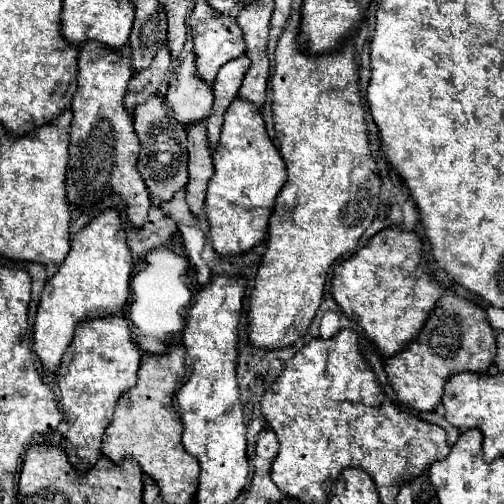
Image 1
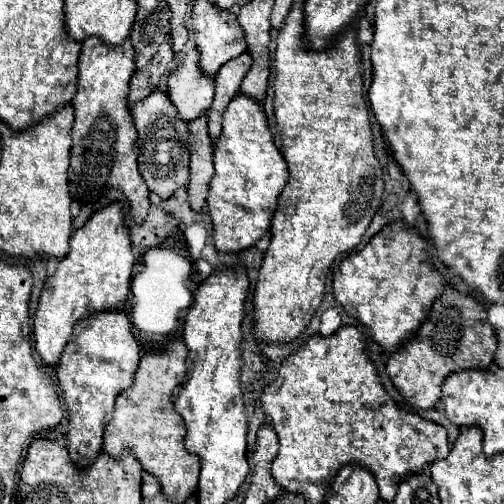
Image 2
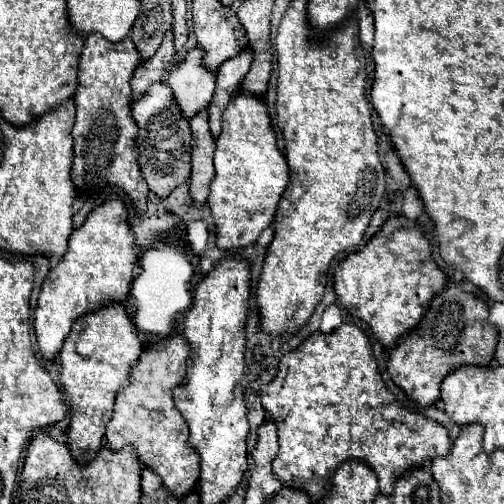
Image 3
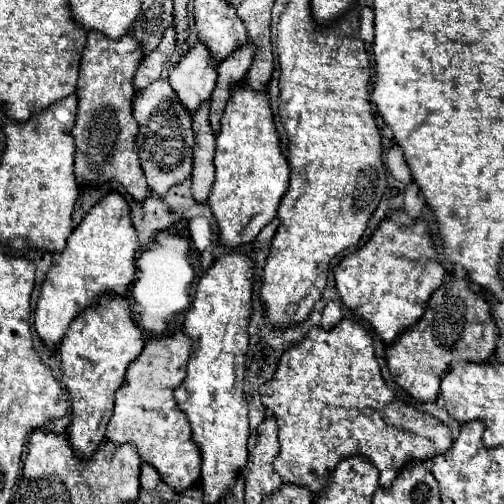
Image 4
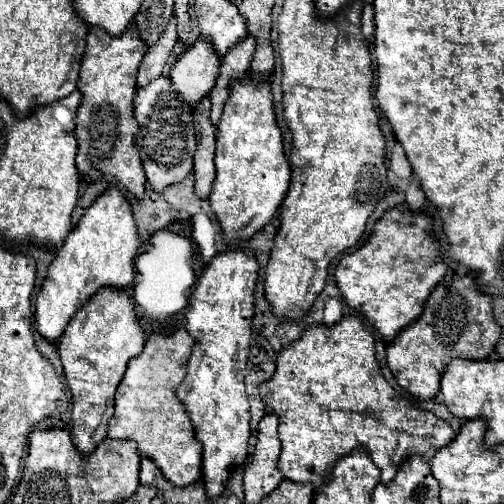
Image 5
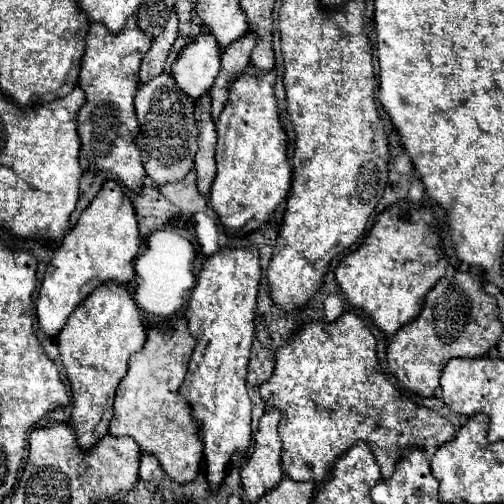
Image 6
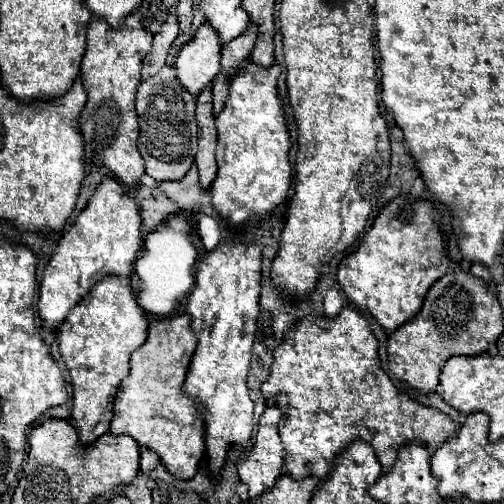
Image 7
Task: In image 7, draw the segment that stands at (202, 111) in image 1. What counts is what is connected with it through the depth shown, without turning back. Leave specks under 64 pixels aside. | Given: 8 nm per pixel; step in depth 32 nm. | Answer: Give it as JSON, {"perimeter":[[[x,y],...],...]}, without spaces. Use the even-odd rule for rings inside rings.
{"perimeter":[[[208,20],[198,26],[194,38],[178,52],[174,66],[180,84],[194,96],[198,96],[204,86],[212,84],[214,76],[220,72],[220,38]]]}

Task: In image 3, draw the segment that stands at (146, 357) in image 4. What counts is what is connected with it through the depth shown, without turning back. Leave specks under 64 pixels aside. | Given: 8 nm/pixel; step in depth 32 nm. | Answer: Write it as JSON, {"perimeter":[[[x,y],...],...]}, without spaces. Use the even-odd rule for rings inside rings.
{"perimeter":[[[182,334],[154,342],[144,348],[138,362],[132,366],[130,384],[116,394],[114,416],[106,426],[106,446],[118,450],[124,444],[136,448],[144,466],[152,468],[164,486],[178,498],[196,488],[200,476],[200,456],[188,444],[188,424],[174,406],[172,390],[186,378],[186,358],[190,344]]]}

